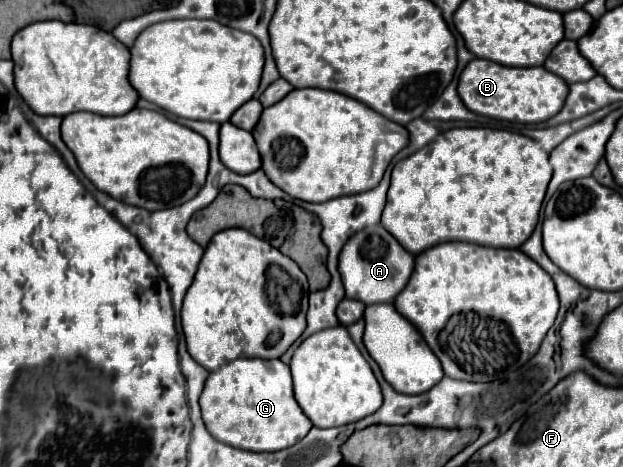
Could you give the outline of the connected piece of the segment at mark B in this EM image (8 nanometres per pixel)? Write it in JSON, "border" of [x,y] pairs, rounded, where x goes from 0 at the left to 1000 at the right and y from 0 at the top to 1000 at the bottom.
{"border":[[[783,126],[754,131],[735,178],[735,203],[754,238],[831,263],[880,259],[896,242],[896,233],[902,233],[912,199],[912,178],[873,143],[806,143]]]}

